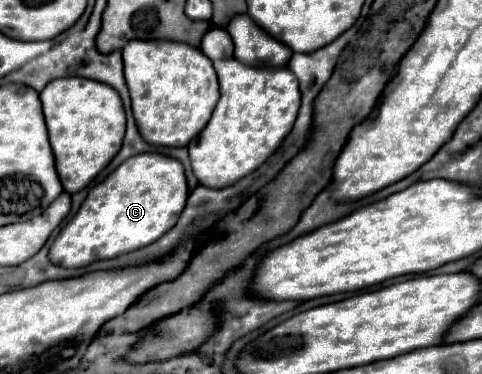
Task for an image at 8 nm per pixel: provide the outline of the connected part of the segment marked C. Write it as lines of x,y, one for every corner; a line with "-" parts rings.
149,152
131,156
119,168
115,168
101,184
89,190
89,196
81,204
75,218
55,238
49,258
53,260
53,264
61,264
65,268
81,268
91,262
112,259
119,254
143,248
155,242
157,238
161,238
167,230
175,226
179,214
185,208
187,194
189,194
187,178
179,160
161,154
149,154

